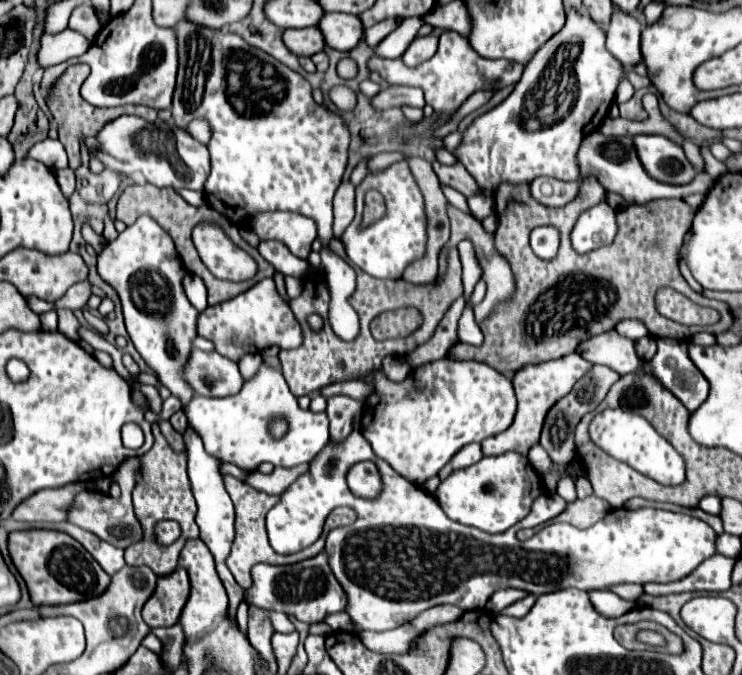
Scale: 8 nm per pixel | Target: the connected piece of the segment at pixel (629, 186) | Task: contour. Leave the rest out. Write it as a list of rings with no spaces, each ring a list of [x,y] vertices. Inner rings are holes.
[[[593,132],[593,134],[585,136],[585,140],[581,140],[581,146],[577,150],[577,166],[579,166],[577,186],[581,184],[581,180],[593,176],[605,188],[605,192],[615,192],[625,202],[635,202],[635,204],[645,204],[645,202],[657,200],[657,198],[687,198],[689,194],[707,194],[713,184],[713,178],[705,172],[697,174],[695,180],[685,186],[661,184],[661,182],[653,180],[649,174],[645,174],[645,170],[641,168],[641,162],[637,160],[637,152],[633,148],[631,136],[613,138],[613,136],[603,136],[601,132]]]

